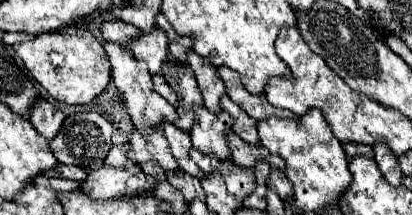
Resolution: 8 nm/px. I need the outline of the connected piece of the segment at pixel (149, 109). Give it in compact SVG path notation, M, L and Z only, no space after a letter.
M104 41L102 45L104 45L106 55L110 57L112 81L114 81L116 89L122 95L122 105L126 107L126 111L132 117L138 131L142 131L146 135L146 129L152 127L152 125L160 125L162 121L174 123L176 121L176 109L170 103L166 103L166 99L162 99L154 91L152 77L150 77L150 71L146 67L146 63L138 63L138 59L134 59L134 55L132 55L132 51L128 47L118 47L118 43L110 43L110 41Z

